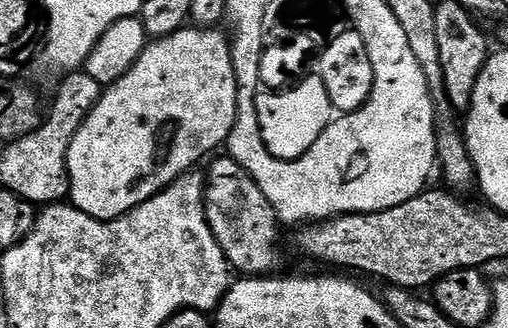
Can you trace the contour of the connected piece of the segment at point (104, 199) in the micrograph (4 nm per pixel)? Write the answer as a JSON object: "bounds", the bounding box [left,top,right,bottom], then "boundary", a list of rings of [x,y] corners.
{"bounds":[66,27,238,223],"boundary":[[[183,27],[177,29],[172,35],[151,40],[143,48],[142,54],[136,59],[136,63],[119,79],[102,90],[102,98],[98,101],[98,106],[89,113],[72,143],[68,147],[68,159],[66,166],[70,172],[70,196],[69,200],[80,211],[92,215],[97,221],[113,223],[118,217],[123,217],[126,213],[131,213],[137,205],[142,205],[148,199],[152,199],[157,193],[169,187],[176,178],[184,173],[191,172],[195,168],[197,161],[205,162],[213,149],[218,149],[227,144],[230,139],[230,132],[236,123],[238,114],[238,80],[236,71],[233,69],[233,55],[231,51],[231,38],[222,34],[221,28],[199,29],[197,27]]]}

